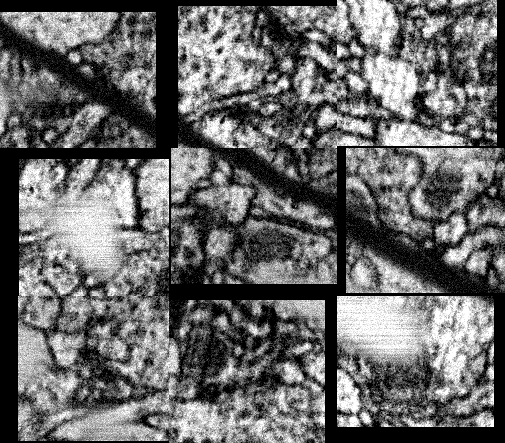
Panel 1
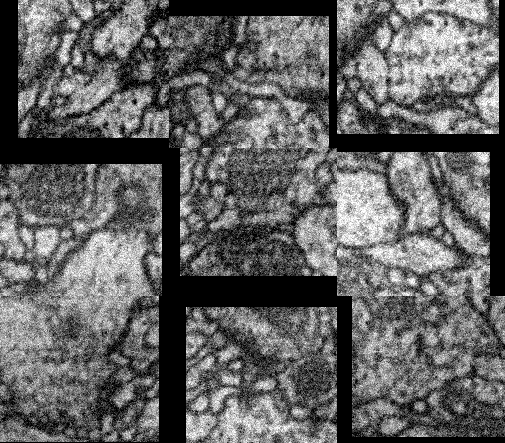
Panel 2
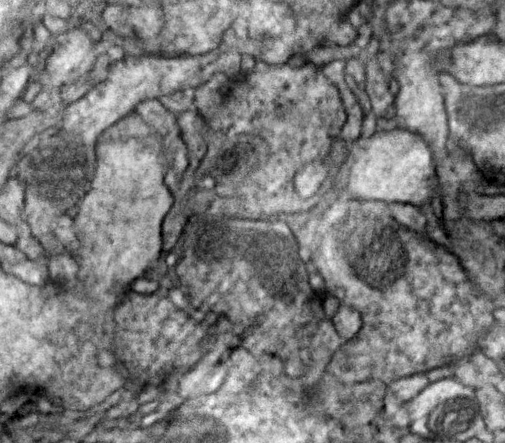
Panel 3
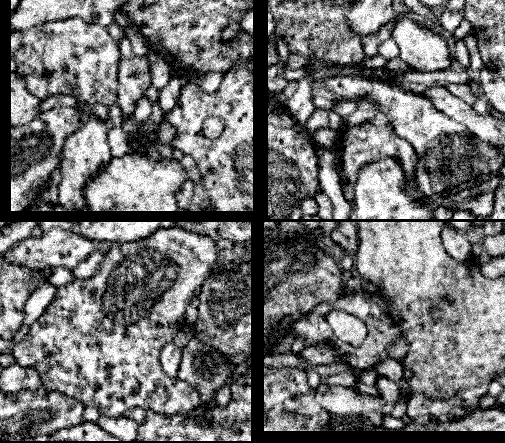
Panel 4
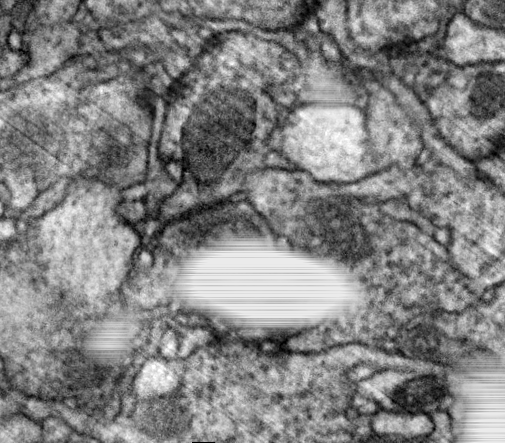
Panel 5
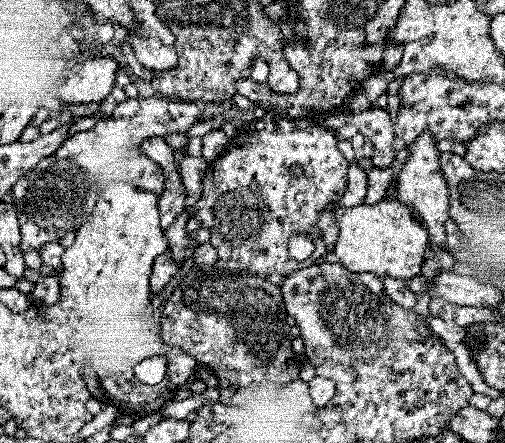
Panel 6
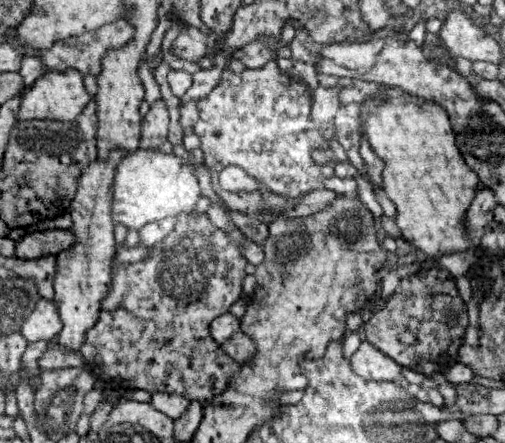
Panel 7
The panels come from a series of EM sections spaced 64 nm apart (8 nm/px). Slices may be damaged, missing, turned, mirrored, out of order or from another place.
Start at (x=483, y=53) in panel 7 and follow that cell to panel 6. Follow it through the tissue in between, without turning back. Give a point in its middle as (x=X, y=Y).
(x=93, y=80)

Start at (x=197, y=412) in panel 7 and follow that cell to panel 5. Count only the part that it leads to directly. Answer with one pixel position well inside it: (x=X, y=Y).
(x=367, y=407)

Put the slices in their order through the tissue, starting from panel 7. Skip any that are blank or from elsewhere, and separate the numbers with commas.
7, 3, 6, 4, 2, 5, 1

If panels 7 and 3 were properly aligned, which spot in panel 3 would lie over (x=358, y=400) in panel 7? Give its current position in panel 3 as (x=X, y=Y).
(x=226, y=409)

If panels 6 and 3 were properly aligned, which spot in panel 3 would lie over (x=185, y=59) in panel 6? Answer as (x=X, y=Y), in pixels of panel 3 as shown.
(x=167, y=14)

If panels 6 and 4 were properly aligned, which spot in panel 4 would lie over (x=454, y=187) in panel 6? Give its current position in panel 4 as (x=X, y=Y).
(x=53, y=140)

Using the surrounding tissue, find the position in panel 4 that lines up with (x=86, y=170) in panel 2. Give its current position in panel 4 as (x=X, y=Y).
(x=427, y=151)

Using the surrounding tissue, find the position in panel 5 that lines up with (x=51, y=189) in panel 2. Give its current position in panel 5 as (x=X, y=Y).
(x=23, y=143)

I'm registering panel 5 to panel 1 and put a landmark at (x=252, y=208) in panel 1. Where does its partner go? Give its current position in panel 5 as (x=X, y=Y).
(x=240, y=194)

